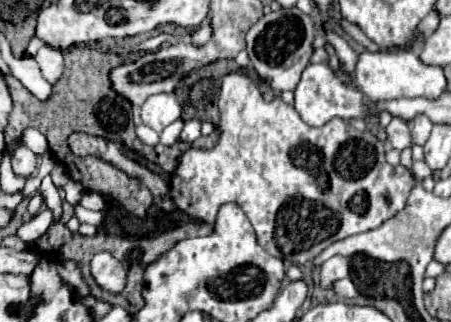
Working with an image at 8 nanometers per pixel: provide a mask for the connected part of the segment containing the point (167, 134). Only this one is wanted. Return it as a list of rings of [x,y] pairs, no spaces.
[[[176,120],[176,122],[172,122],[170,126],[166,126],[166,128],[160,132],[160,144],[172,146],[172,144],[178,140],[178,136],[180,136],[182,126],[184,126],[182,120]]]

